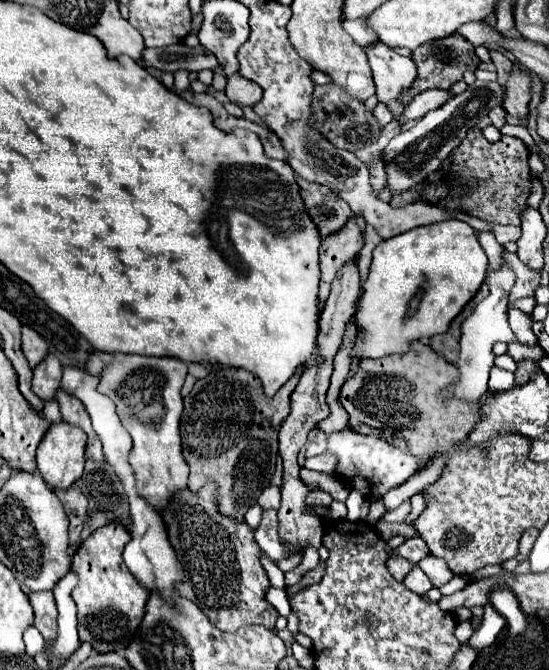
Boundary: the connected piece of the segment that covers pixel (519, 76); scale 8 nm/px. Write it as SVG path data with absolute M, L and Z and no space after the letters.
M517 67L513 69L513 75L507 81L507 99L503 101L503 109L513 117L525 117L527 115L527 103L529 103L529 77L521 73Z

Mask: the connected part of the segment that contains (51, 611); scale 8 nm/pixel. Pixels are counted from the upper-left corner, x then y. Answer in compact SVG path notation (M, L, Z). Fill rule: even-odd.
M31 591L29 603L35 611L35 627L45 639L53 639L57 627L57 607L53 591Z

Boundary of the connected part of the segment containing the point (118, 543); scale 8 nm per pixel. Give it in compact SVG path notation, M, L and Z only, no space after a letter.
M109 523L83 541L71 561L71 571L77 573L77 585L71 591L77 603L77 629L81 643L89 643L97 653L111 653L125 649L131 643L143 615L149 591L135 581L123 563L123 547L129 543L129 531L119 523Z

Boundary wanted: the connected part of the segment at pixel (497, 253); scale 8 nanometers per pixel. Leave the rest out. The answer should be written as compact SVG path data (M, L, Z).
M479 231L477 237L479 237L479 243L481 243L481 247L489 259L489 267L495 267L501 261L501 251L503 251L501 245L497 243L495 235L491 231Z

